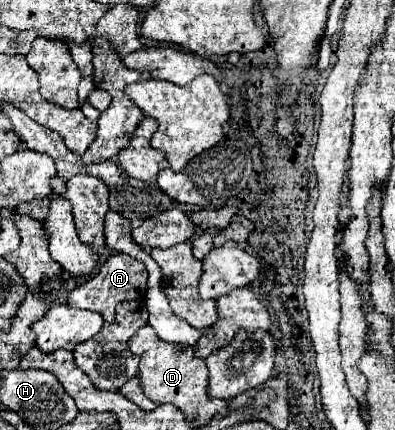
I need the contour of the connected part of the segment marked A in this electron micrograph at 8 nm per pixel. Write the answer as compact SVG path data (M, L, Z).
M115 253L111 255L97 271L97 275L89 277L85 283L81 283L79 287L75 287L69 295L67 295L67 305L69 307L77 307L77 309L89 309L89 311L97 311L105 321L113 321L115 319L115 307L121 301L129 301L129 299L143 299L145 297L145 283L147 283L147 271L145 265L131 259L125 253Z

